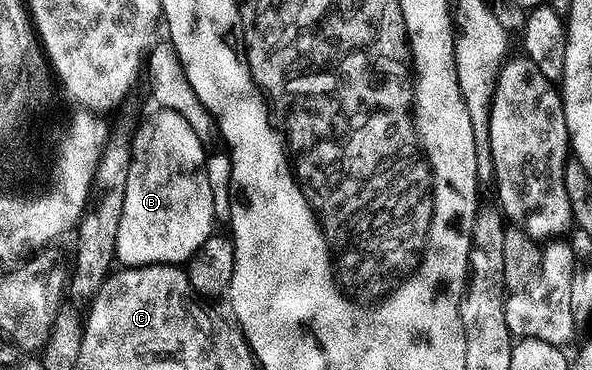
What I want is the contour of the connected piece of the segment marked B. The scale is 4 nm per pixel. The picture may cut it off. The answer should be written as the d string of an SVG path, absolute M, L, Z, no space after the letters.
M166 107L153 109L141 124L138 122L131 142L133 152L127 173L127 193L123 197L123 217L119 217L116 262L125 267L146 267L152 263L184 265L215 231L213 223L217 214L205 171L206 144L195 137L195 129L187 125L186 119Z

